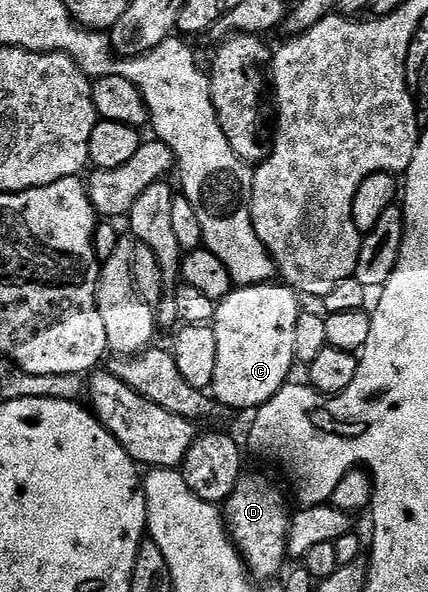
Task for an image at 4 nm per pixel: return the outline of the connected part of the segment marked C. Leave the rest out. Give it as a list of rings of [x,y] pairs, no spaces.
[[[284,283],[268,285],[243,285],[217,302],[217,314],[213,316],[215,331],[215,379],[211,396],[226,410],[249,409],[256,411],[267,404],[290,380],[289,372],[295,366],[295,323],[299,316],[298,294]]]

